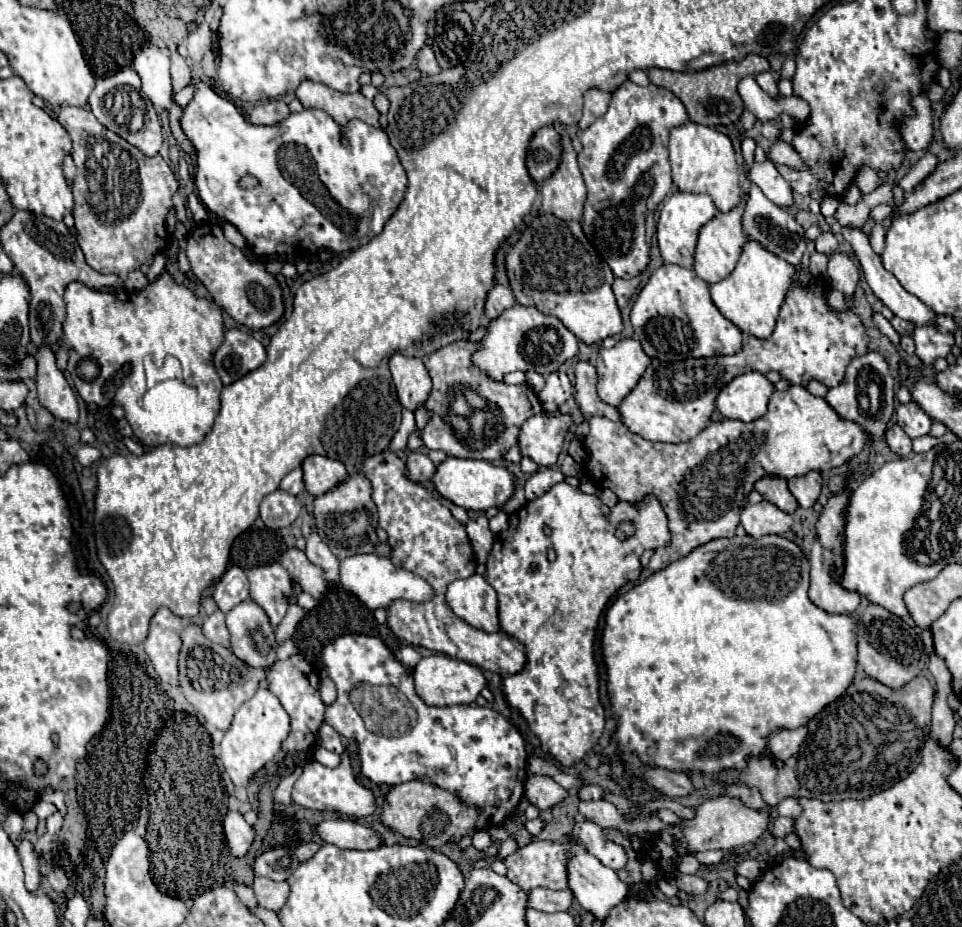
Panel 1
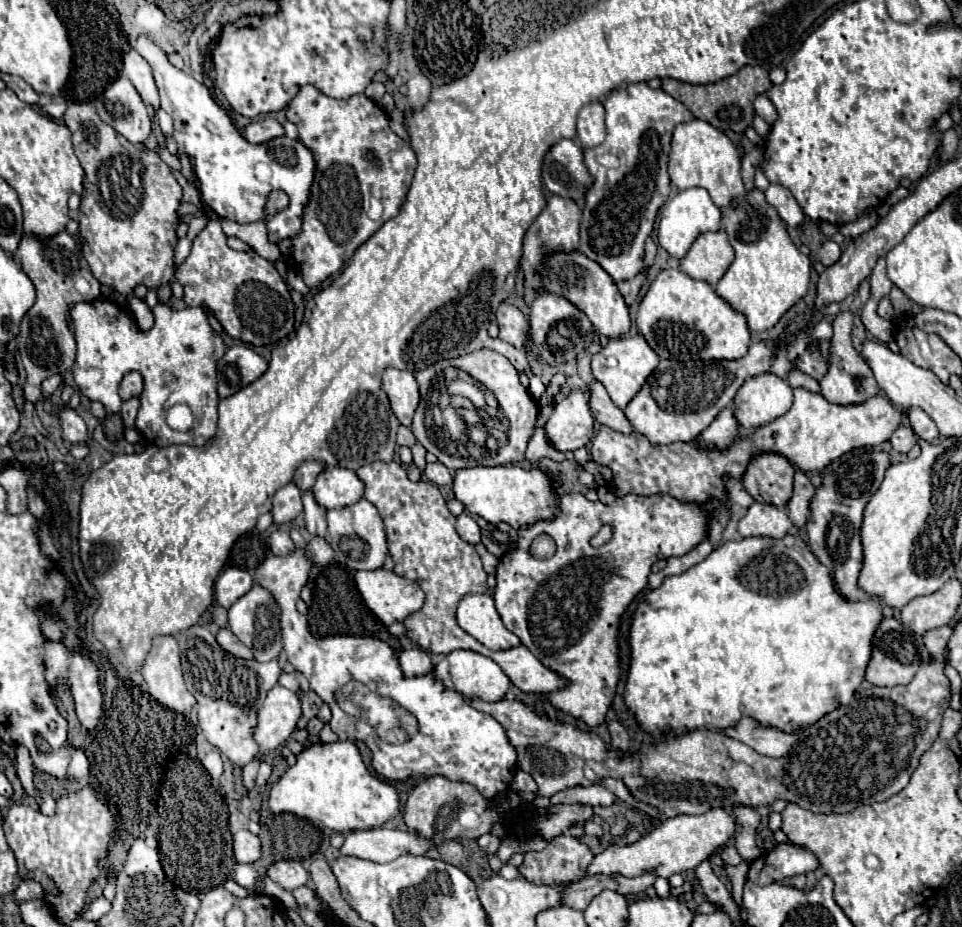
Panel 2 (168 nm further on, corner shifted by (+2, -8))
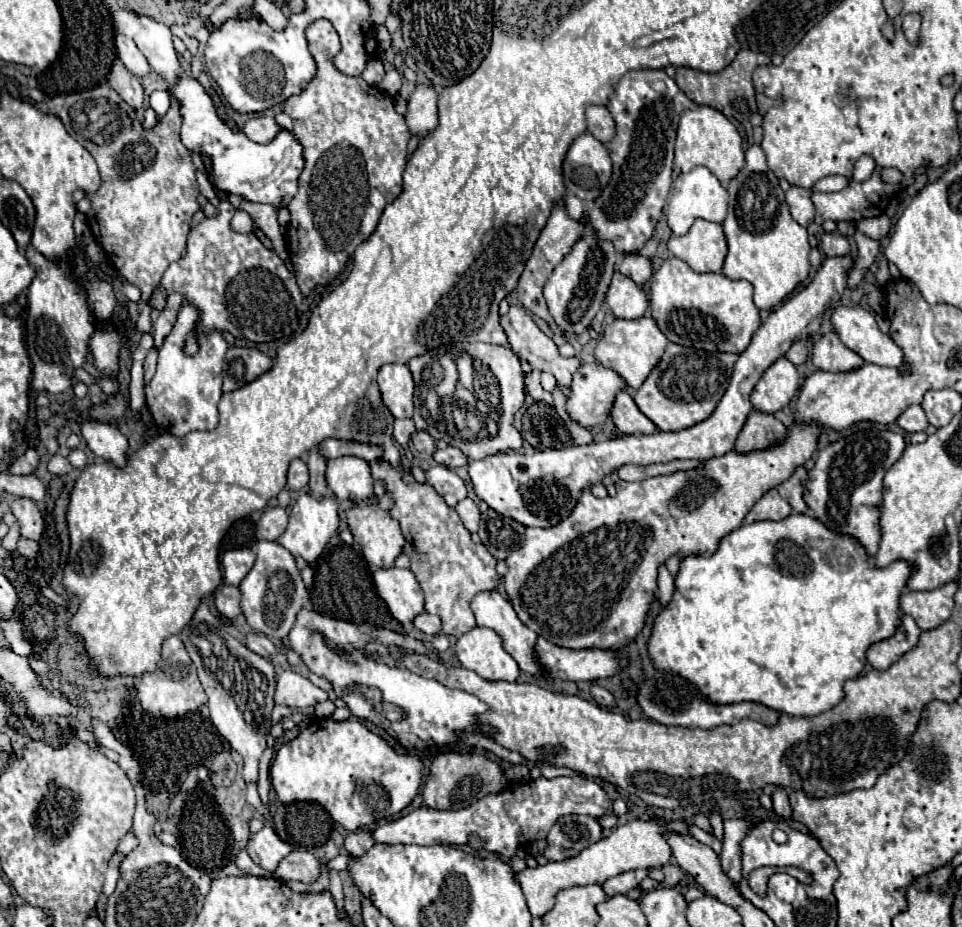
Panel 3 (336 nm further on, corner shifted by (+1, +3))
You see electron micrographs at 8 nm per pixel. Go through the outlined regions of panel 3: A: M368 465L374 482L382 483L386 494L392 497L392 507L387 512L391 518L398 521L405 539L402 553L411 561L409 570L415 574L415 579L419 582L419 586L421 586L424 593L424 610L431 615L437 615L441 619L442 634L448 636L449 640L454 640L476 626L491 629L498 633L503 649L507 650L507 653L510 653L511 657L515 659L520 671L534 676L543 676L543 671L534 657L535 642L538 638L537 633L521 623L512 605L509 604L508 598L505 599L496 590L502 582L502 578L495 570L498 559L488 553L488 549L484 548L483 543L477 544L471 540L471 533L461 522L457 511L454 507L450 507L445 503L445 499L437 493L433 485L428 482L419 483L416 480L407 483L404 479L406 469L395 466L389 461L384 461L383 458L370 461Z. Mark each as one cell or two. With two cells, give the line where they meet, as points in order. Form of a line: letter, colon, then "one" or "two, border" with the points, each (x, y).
A: two, border (495, 590), (480, 591), (470, 601), (469, 608), (476, 625)

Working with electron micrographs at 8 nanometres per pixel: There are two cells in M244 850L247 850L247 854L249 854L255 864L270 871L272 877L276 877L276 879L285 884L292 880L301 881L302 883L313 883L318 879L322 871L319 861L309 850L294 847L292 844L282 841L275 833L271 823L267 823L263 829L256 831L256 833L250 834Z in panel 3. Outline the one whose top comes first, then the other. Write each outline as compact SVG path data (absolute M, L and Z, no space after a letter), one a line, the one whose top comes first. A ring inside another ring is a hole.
M267 823L263 829L249 835L244 850L255 864L274 873L278 863L294 848L292 844L282 841L272 824Z
M295 847L278 863L272 877L285 884L292 880L313 883L318 879L321 871L322 866L309 850Z

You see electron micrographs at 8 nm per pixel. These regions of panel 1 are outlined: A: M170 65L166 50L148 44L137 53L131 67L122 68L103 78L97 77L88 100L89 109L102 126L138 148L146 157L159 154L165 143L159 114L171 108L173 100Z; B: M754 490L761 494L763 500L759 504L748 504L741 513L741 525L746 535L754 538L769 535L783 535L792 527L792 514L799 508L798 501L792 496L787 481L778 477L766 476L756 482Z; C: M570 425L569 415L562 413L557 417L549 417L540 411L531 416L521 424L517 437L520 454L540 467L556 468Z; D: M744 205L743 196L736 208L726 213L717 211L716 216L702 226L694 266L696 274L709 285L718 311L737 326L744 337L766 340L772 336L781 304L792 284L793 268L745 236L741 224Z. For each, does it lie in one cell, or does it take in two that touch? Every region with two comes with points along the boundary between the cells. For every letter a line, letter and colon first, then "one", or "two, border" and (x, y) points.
A: two, border (130, 67), (139, 76), (140, 90), (159, 112)
B: two, border (763, 500), (770, 501), (781, 511), (791, 514)
C: one
D: two, border (749, 240), (743, 245), (743, 249), (731, 272), (720, 281), (709, 285)

